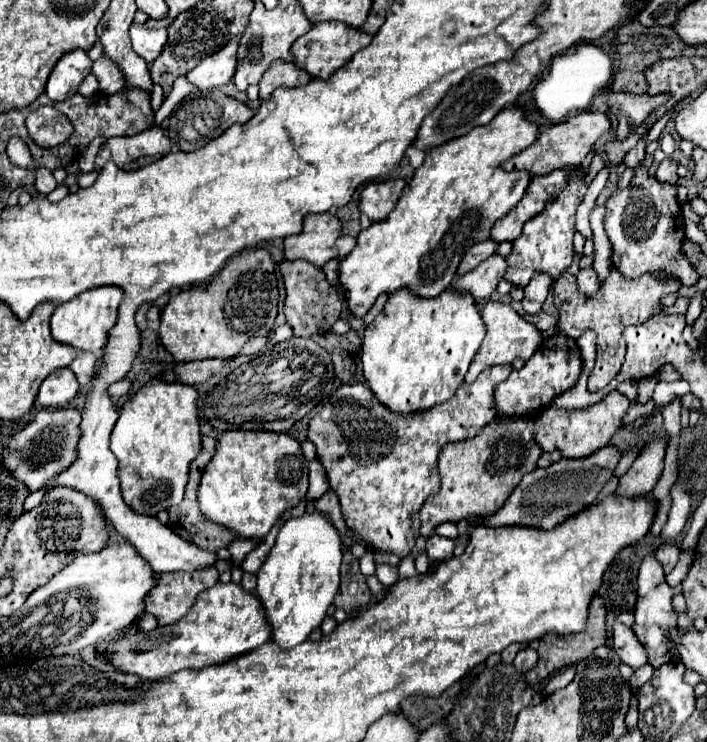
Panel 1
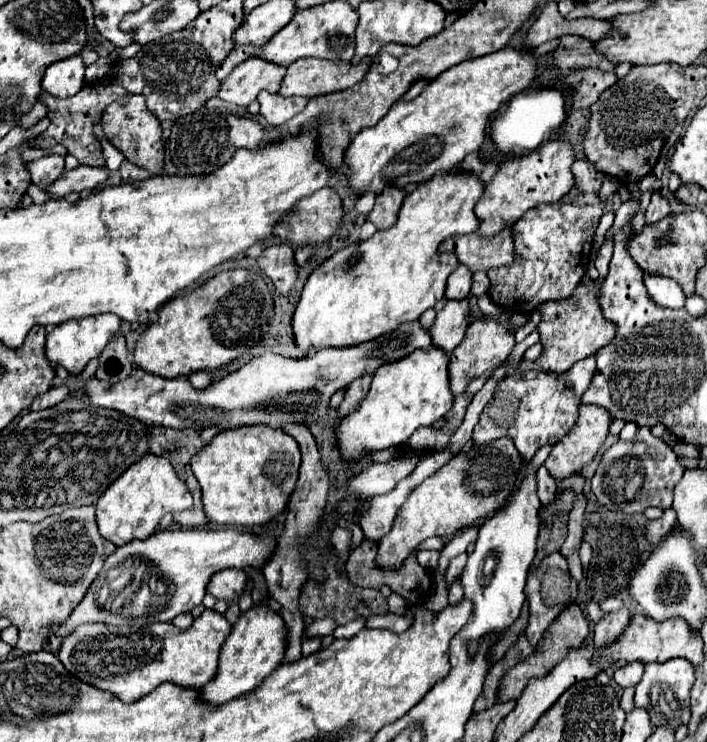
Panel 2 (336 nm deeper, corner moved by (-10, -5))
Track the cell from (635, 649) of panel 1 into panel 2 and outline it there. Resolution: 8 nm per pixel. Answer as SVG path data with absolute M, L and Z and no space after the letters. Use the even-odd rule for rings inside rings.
M620 609L620 611L612 611L612 613L604 613L604 617L596 623L594 627L594 645L598 647L604 647L604 645L610 645L628 625L630 621L630 613L628 609Z

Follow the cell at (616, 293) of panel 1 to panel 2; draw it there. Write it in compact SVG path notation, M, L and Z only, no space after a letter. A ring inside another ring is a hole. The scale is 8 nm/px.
M580 283L574 293L566 299L558 301L546 301L540 305L542 313L542 323L538 325L540 331L540 343L542 343L542 353L536 361L526 361L522 359L516 367L516 371L530 371L530 369L540 369L548 373L566 373L576 361L594 355L602 345L614 339L614 325L602 317L602 309L598 303L598 283L584 285Z

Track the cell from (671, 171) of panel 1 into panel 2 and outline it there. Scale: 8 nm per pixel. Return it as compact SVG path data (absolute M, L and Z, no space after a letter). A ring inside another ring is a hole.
M656 191L656 193L652 195L652 201L650 201L648 209L646 209L646 225L658 223L658 221L664 219L668 213L670 213L670 203Z

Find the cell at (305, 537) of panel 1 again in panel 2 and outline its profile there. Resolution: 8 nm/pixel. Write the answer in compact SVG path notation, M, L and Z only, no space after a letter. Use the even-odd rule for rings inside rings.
M262 599L248 613L240 615L240 619L232 625L230 637L224 641L220 651L218 673L198 691L198 699L210 705L228 703L248 689L260 685L262 679L282 663L282 651L286 647L286 627L282 625L282 617L278 617L278 613L270 611L264 605L266 601L268 599Z

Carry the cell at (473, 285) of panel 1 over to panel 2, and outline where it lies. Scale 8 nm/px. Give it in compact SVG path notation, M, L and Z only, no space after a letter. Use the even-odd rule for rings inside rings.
M446 301L446 305L438 311L430 333L432 333L432 345L438 349L450 353L466 333L466 327L470 323L470 309L468 301Z

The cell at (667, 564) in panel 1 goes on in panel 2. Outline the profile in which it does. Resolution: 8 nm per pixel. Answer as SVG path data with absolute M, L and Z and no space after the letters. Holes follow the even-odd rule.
M666 509L660 519L654 519L654 521L646 523L646 539L652 545L658 545L668 537L668 533L674 527L676 527L676 513L672 509Z

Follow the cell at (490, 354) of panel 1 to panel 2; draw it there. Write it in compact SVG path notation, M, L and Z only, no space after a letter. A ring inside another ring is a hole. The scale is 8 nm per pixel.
M474 319L468 329L466 329L466 337L464 341L452 351L450 355L450 365L448 365L448 377L450 377L450 389L454 393L454 397L462 395L464 389L468 387L468 383L476 377L480 377L484 371L494 369L496 365L500 365L512 351L512 347L516 345L514 335L508 333L500 323L496 321L480 321Z

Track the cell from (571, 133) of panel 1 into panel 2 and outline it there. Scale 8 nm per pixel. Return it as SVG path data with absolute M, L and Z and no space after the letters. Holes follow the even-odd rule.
M548 141L538 149L530 151L528 155L504 161L492 177L492 181L484 183L484 193L474 207L474 213L480 221L480 237L490 239L498 235L502 229L514 225L518 217L522 217L528 209L534 209L542 203L560 201L574 187L574 175L570 171L574 161L574 149L568 141Z

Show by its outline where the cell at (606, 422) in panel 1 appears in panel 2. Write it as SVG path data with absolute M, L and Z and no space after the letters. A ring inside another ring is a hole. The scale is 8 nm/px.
M580 405L580 417L576 421L576 425L572 427L572 431L562 437L552 453L548 455L548 459L544 461L544 467L548 469L548 473L556 479L562 481L566 477L570 477L572 473L578 473L582 469L582 465L590 463L594 459L594 455L598 453L600 445L604 443L604 439L608 437L608 427L610 427L610 415L606 413L606 409L598 409L596 405Z

